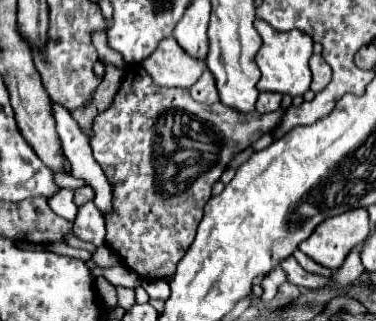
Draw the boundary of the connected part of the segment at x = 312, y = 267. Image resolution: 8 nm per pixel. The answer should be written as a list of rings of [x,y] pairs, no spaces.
[[[296,250],[292,256],[294,256],[294,258],[300,262],[300,266],[302,266],[304,270],[308,270],[308,272],[314,272],[314,274],[320,274],[320,276],[330,276],[330,274],[332,274],[328,268],[324,268],[324,266],[320,266],[320,264],[316,264],[312,258],[308,258],[308,256],[306,256],[306,254],[302,254],[300,250]]]

